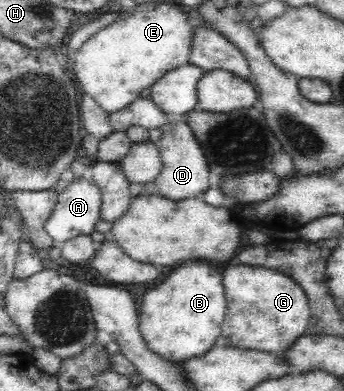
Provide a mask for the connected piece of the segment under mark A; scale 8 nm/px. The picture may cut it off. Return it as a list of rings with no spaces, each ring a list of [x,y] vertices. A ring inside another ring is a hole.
[[[70,179],[62,193],[58,194],[52,215],[45,229],[57,244],[73,237],[91,234],[101,219],[100,186],[92,179]]]

